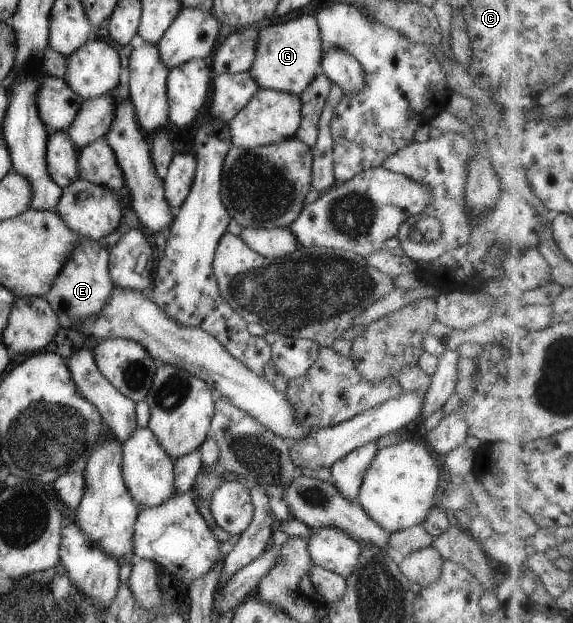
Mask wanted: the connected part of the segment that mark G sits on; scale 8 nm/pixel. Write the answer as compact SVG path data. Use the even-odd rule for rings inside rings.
M312 16L270 24L258 31L256 52L248 72L259 89L269 89L299 97L320 71L321 42L318 24Z

